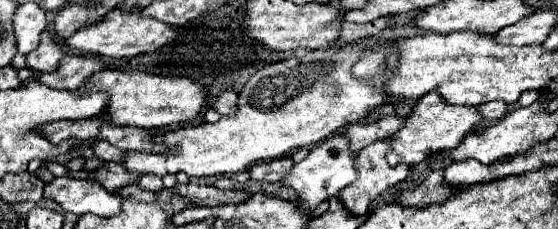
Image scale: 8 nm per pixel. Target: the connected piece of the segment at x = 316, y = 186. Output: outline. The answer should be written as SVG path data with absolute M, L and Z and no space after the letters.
M339 133L331 139L325 139L321 145L313 147L311 153L297 165L291 167L289 175L283 179L285 185L299 191L299 207L311 213L321 201L327 201L333 195L339 195L341 189L345 189L353 179L357 179L355 169L355 153L349 151L349 141L345 139L345 133Z

